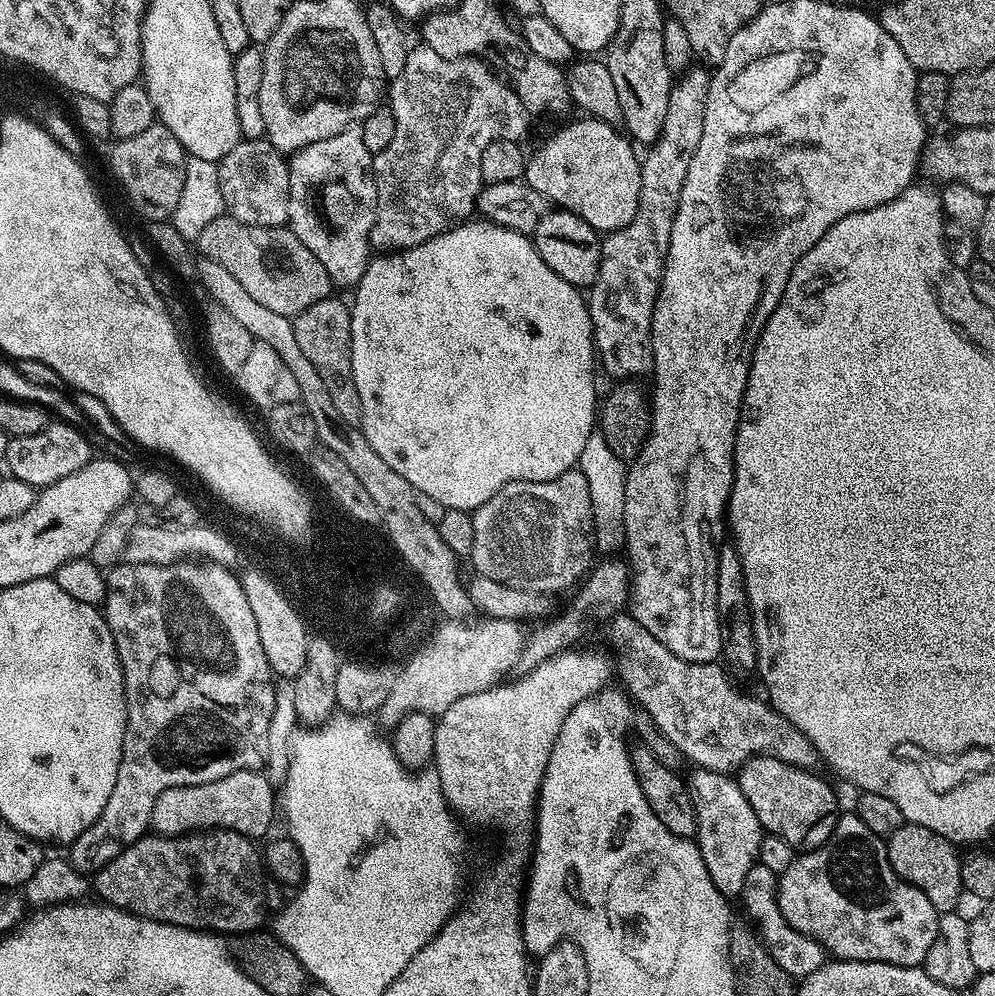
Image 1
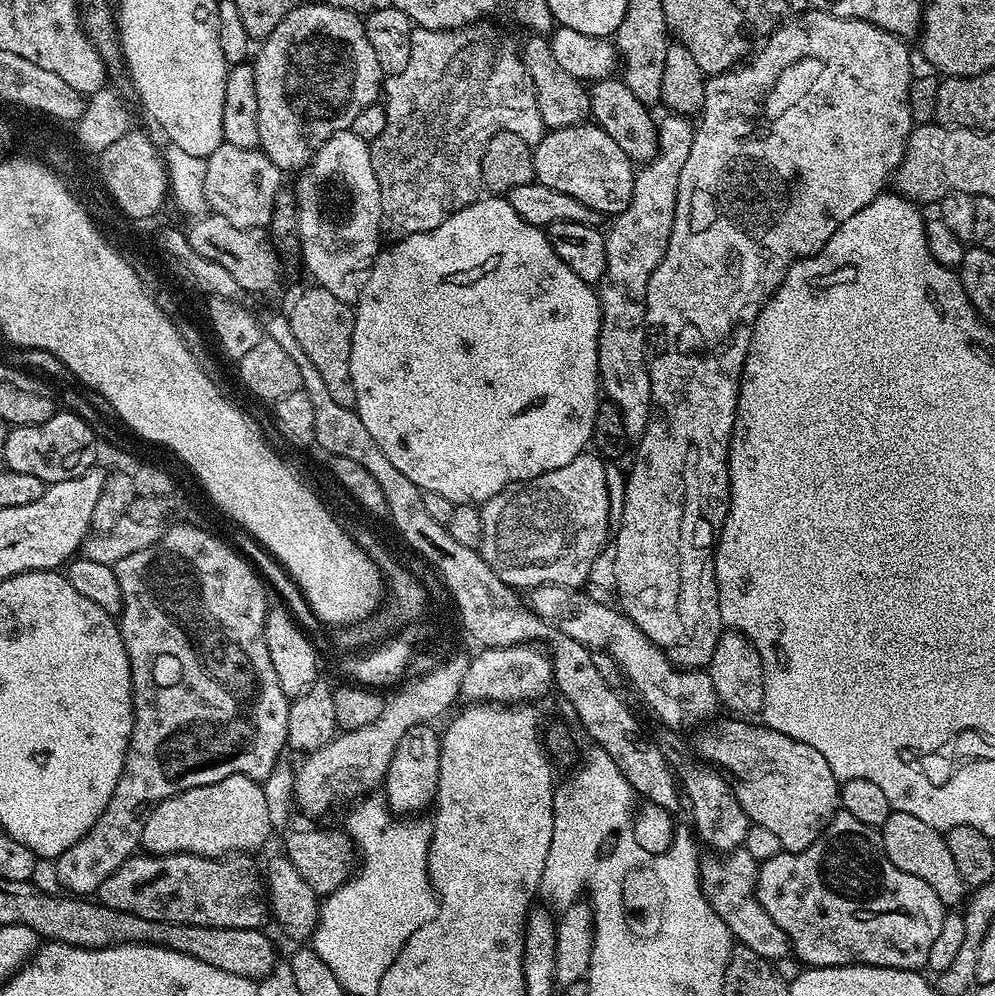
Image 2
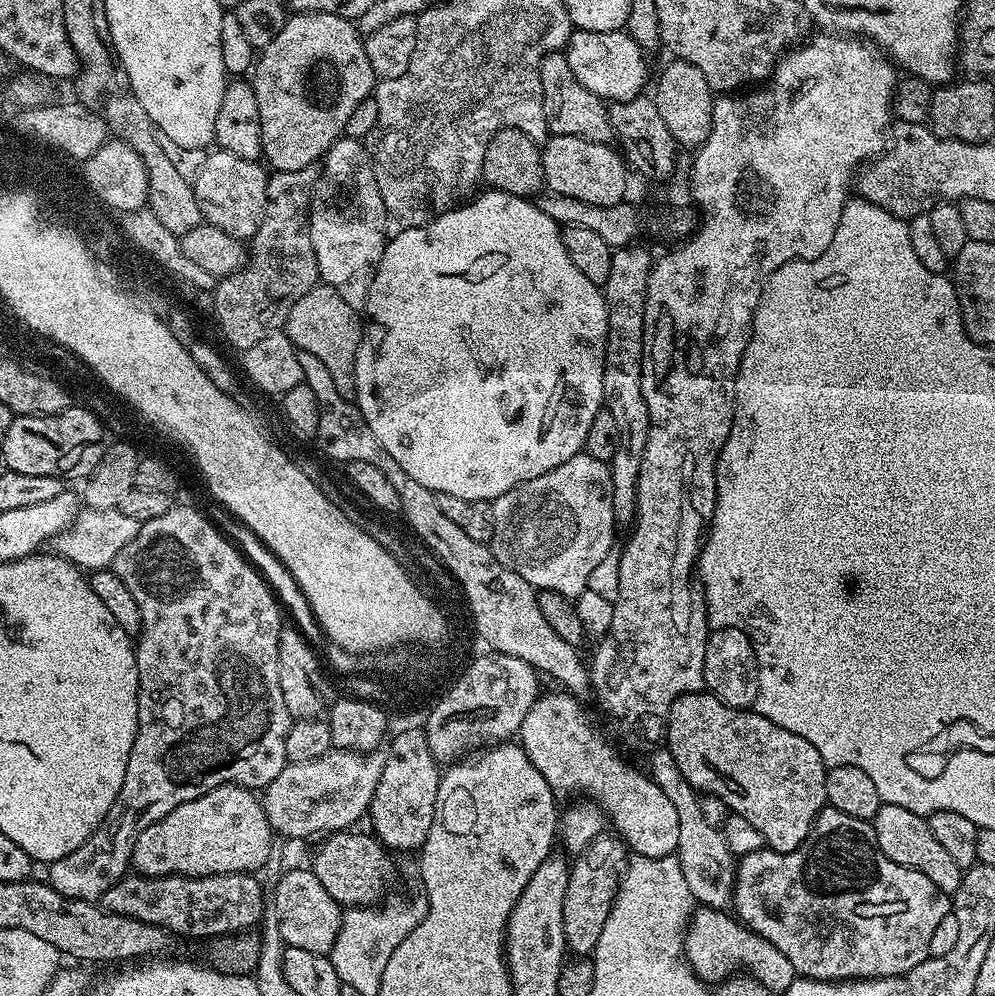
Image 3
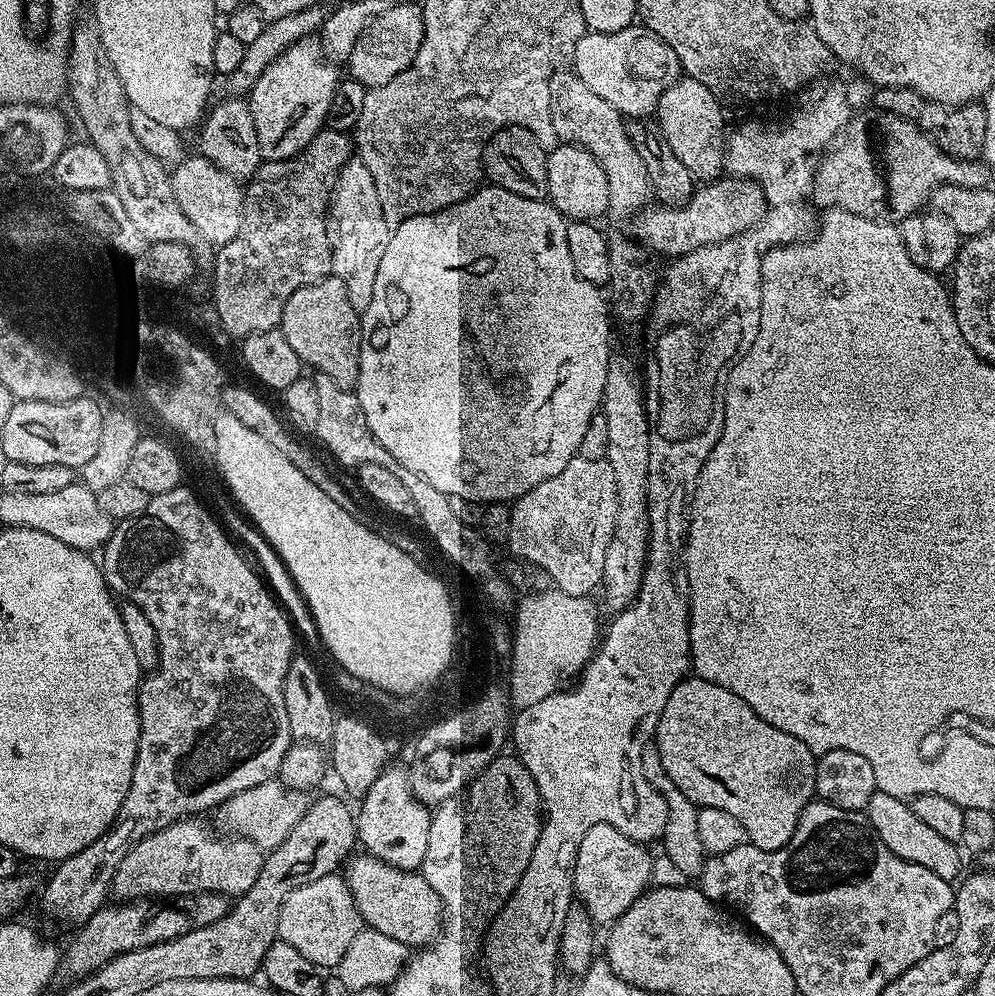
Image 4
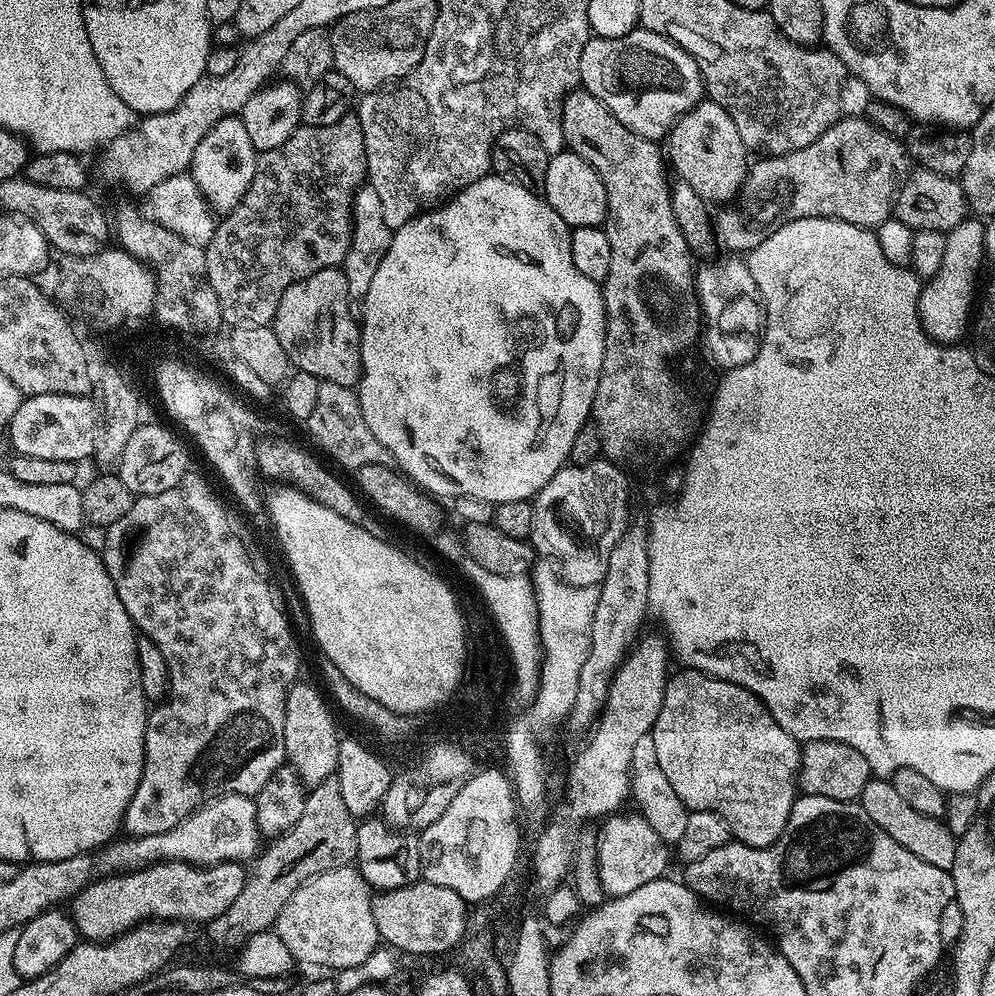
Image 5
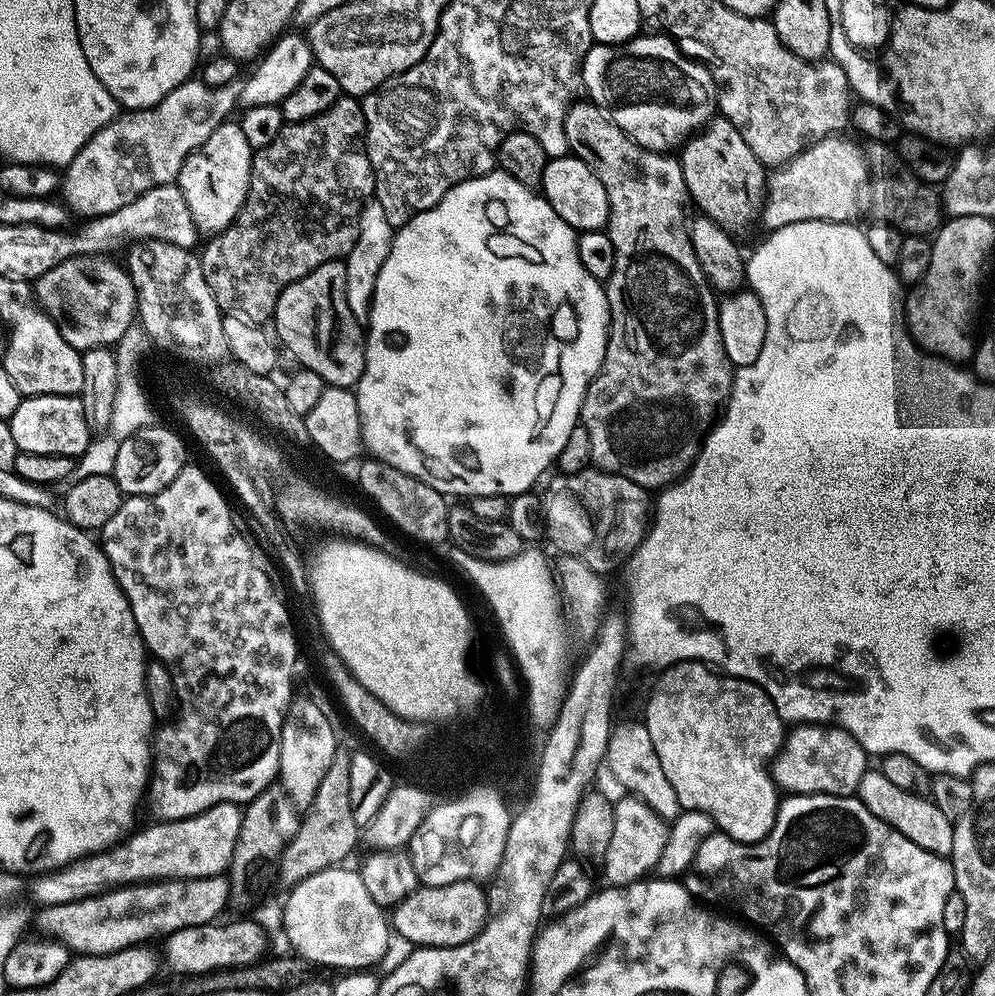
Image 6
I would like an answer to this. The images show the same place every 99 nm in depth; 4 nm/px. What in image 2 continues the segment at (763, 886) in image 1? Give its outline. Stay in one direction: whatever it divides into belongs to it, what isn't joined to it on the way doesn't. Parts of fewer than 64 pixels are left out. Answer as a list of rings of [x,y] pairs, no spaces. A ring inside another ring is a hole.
[[[716,854],[708,855],[710,856],[700,856],[700,888],[718,918],[722,918],[722,922],[726,922],[726,926],[732,931],[733,937],[743,947],[754,950],[754,954],[773,962],[789,959],[788,935],[781,930],[778,922],[770,918],[770,914],[766,914],[756,897],[757,860],[747,854],[732,854],[727,858]]]

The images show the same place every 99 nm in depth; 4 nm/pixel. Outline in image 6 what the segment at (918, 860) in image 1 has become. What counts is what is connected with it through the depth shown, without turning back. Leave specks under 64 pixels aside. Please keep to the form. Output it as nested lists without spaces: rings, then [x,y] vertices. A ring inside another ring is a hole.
[[[882,770],[864,772],[854,795],[863,802],[866,810],[870,810],[870,814],[874,814],[874,818],[882,818],[882,822],[898,830],[898,834],[906,834],[906,838],[922,846],[922,850],[930,850],[930,854],[945,858],[951,857],[954,846],[953,817],[942,814],[942,810],[938,810],[927,795],[919,796],[910,790],[901,790],[899,786],[894,786],[894,782],[887,780]]]

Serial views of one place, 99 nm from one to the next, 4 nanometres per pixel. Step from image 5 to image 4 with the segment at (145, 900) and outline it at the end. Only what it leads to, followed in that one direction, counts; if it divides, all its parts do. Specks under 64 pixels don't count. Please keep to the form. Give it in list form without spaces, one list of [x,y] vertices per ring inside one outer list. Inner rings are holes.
[[[185,818],[139,837],[114,874],[111,895],[120,902],[179,898],[199,892],[220,892],[229,898],[244,896],[262,874],[265,853],[250,838],[220,836],[212,833],[204,818]]]

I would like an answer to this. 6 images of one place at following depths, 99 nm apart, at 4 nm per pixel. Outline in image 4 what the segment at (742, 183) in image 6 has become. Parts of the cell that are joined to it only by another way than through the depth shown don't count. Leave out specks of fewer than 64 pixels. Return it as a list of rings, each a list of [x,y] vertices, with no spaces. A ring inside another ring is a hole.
[[[684,76],[664,91],[654,113],[664,144],[674,150],[674,158],[700,182],[711,182],[725,171],[726,128],[724,132],[724,112],[720,108],[723,108],[721,101],[702,82]]]

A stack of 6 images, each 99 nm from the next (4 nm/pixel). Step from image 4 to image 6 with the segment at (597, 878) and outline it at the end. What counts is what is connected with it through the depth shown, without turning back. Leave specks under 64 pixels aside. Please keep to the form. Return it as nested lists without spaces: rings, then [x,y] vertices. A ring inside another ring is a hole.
[[[631,794],[621,795],[621,800],[615,801],[614,810],[614,835],[610,838],[610,846],[602,858],[604,864],[604,876],[609,885],[619,886],[622,884],[635,884],[637,880],[645,877],[656,863],[662,858],[662,850],[668,841],[669,821],[663,820],[645,800]]]

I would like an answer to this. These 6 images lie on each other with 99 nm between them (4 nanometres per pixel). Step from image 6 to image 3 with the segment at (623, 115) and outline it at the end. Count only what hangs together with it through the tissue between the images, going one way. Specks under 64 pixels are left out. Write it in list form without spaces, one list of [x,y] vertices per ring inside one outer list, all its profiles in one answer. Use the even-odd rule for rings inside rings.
[[[573,31],[566,45],[566,55],[574,78],[605,102],[632,100],[645,91],[644,83],[648,80],[648,64],[644,61],[646,52],[627,31]]]

